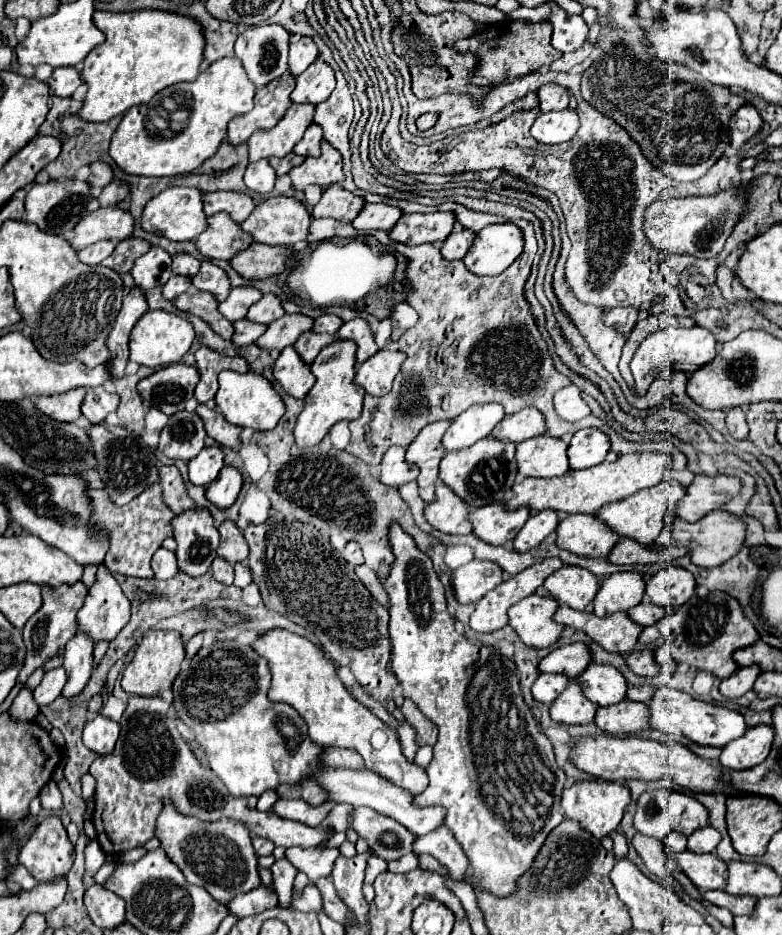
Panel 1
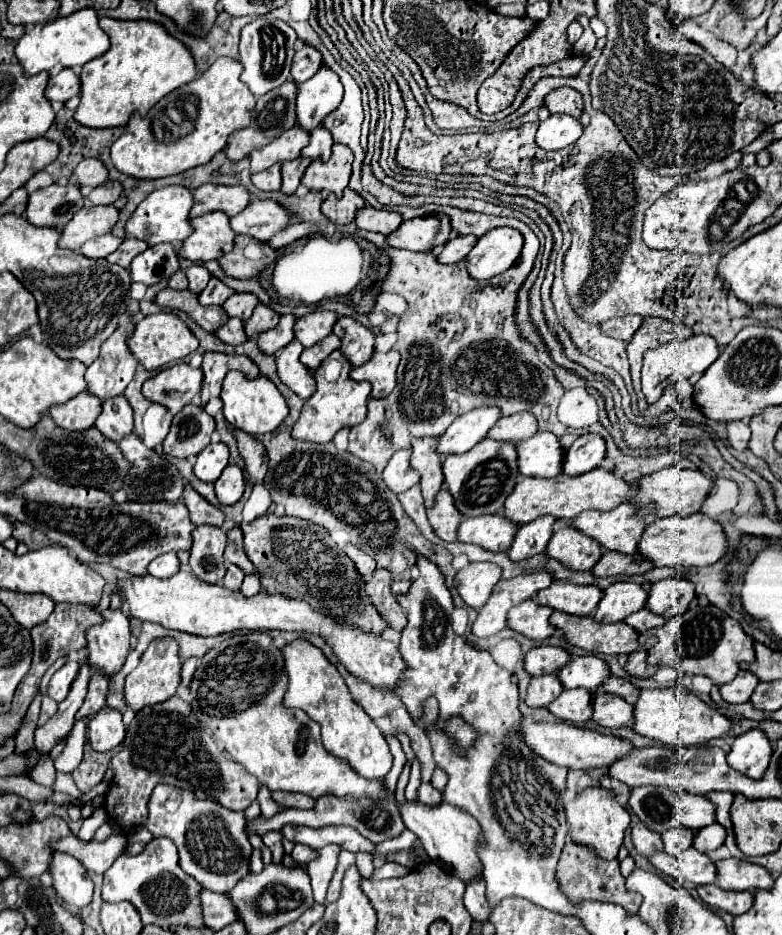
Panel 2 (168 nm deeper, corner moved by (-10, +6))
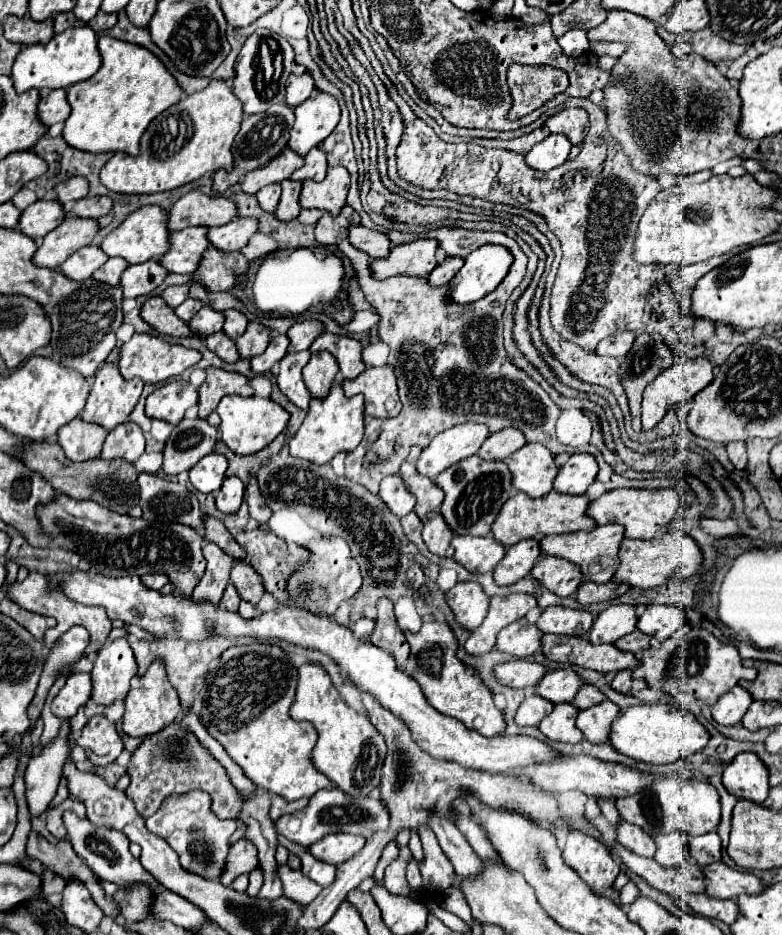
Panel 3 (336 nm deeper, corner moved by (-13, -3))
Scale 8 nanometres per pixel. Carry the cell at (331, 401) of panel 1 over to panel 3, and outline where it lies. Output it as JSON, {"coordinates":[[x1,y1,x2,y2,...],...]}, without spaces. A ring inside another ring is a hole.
{"coordinates":[[334,380,326,398,312,398,308,414,290,440,290,454,316,464,326,464,338,452,354,450,364,436,364,396,346,398,342,382]]}

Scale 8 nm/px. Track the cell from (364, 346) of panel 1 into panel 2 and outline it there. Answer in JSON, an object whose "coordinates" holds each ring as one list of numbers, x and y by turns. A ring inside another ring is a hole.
{"coordinates":[[339,317,333,325,333,333,341,339,341,353,347,361,351,361,351,367,363,365,373,355,375,335,355,319]]}

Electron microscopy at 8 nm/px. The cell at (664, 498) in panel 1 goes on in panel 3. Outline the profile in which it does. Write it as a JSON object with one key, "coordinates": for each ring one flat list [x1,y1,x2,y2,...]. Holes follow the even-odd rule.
{"coordinates":[[606,524,598,526,590,532,580,530,580,532,570,532,570,534,556,534,556,536,544,536,540,538,540,548,548,556,560,556,568,558,570,562,578,564,582,568,584,580,592,582,608,582,616,574,620,566,620,544,624,540,624,526,618,524]]}

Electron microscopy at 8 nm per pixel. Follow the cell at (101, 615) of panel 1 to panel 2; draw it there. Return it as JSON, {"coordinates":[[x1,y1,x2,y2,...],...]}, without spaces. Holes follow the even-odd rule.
{"coordinates":[[121,609,103,613,105,623,87,631,87,663,91,669,113,677,121,671,131,643,129,621]]}

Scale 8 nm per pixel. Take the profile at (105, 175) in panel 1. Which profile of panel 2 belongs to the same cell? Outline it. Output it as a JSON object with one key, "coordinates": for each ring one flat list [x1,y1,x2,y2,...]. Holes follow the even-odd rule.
{"coordinates":[[85,159,73,169,73,175,77,177,77,185,81,187,97,187,107,181,107,169,99,159]]}

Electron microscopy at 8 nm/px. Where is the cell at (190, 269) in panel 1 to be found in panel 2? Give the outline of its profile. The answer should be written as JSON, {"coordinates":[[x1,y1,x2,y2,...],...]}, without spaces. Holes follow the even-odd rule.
{"coordinates":[[193,265,189,271,187,271,187,279,189,279,189,291,193,291,195,295,201,293,201,289,205,289,205,283,209,283,211,275,209,271,203,267,203,265]]}

